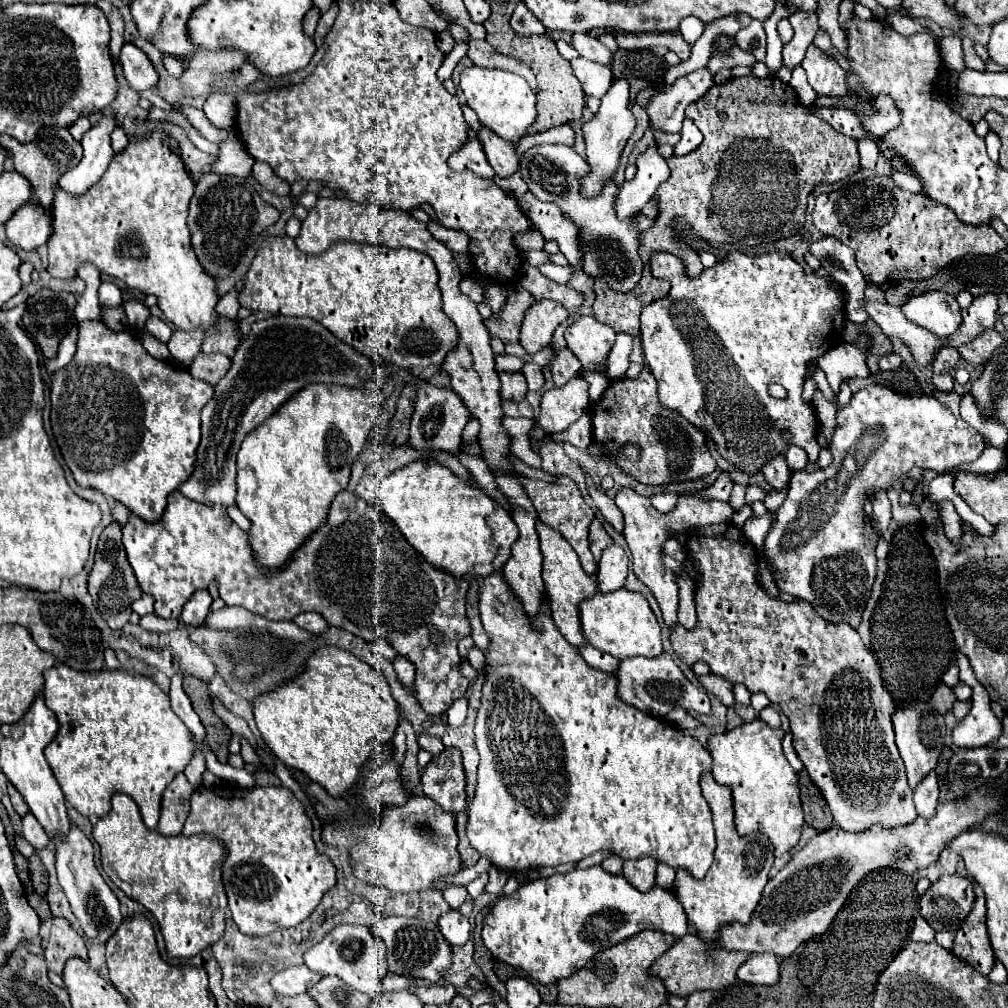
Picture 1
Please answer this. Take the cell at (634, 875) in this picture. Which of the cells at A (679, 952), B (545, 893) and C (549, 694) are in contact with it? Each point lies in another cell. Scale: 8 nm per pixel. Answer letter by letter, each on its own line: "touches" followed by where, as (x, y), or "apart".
A: apart
B: touches (636, 887)
C: touches (642, 857)

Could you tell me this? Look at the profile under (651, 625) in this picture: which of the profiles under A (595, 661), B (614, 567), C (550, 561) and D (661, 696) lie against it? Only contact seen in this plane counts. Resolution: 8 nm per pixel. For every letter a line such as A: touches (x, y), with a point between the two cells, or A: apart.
A: touches (602, 650)
B: touches (610, 591)
C: touches (578, 614)
D: touches (642, 656)

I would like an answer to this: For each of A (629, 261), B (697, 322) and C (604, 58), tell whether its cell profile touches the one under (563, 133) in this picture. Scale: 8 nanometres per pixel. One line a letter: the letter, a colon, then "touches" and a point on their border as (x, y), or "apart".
A: touches (546, 143)
B: apart
C: apart

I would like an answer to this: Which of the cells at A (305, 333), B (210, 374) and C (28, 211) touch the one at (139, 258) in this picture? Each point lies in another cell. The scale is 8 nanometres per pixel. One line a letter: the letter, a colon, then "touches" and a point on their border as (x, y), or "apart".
A: touches (236, 348)
B: touches (218, 353)
C: touches (53, 230)

